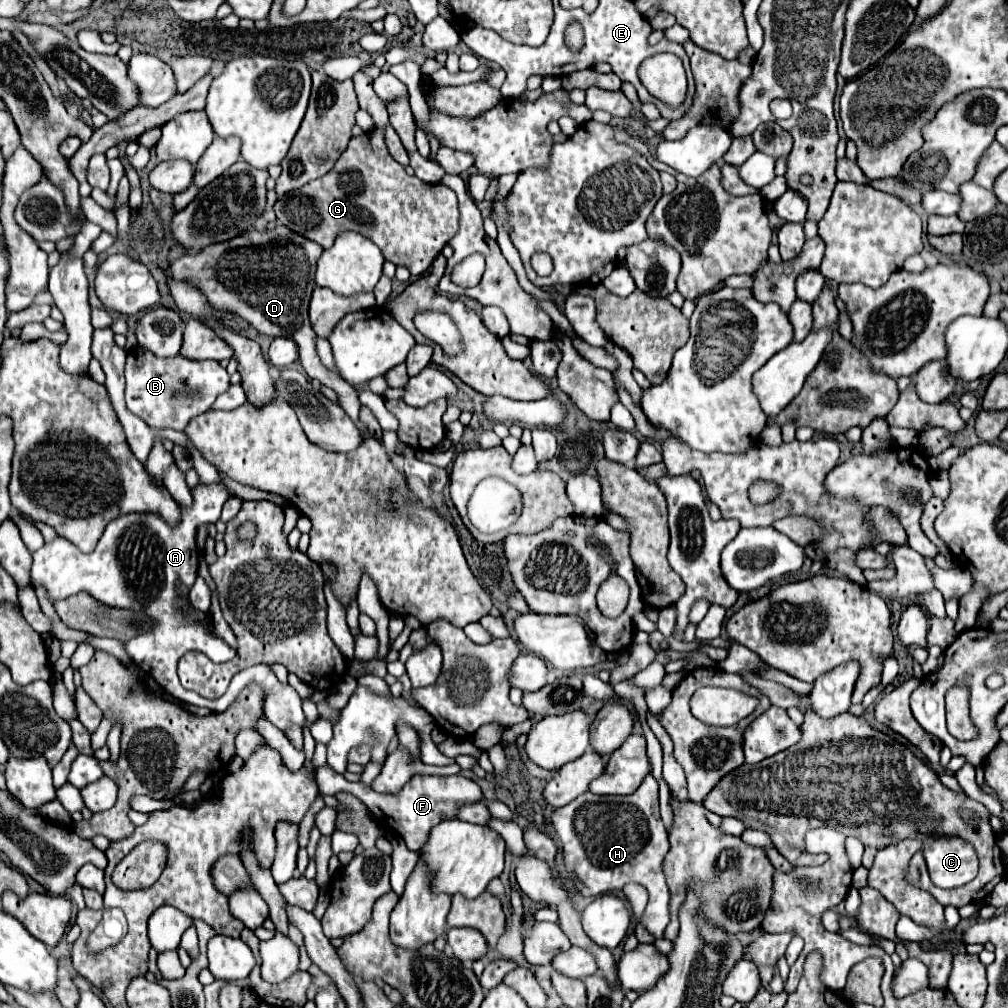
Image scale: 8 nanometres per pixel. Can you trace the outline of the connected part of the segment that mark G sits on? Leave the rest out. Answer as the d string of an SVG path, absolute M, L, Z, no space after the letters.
M358 71L352 79L360 107L374 119L374 131L352 137L348 149L324 177L278 197L274 205L276 217L282 225L316 241L324 249L334 245L336 235L356 231L374 241L382 249L386 261L404 265L412 275L422 275L456 233L456 195L440 183L428 185L418 177L410 177L404 167L390 157L382 133L384 125L388 125L386 103L374 93L370 77Z

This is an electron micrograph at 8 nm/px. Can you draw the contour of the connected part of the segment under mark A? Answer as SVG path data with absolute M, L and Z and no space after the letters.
M224 483L194 487L190 489L190 493L192 505L180 507L182 517L176 527L170 527L158 513L128 513L108 523L96 551L92 553L82 553L74 543L70 543L64 537L54 539L50 545L34 553L34 563L30 571L32 587L34 589L44 587L48 599L66 599L70 595L76 595L78 591L88 591L100 603L106 603L110 607L142 611L148 617L156 619L156 625L150 631L144 631L142 635L136 635L126 643L126 651L142 671L152 675L156 683L178 701L196 707L208 707L210 711L220 713L226 711L226 707L230 707L230 703L240 695L240 691L250 681L256 681L266 691L264 715L278 729L282 731L290 727L308 729L312 723L308 723L302 713L298 693L290 685L282 685L276 679L270 665L266 663L258 663L236 673L220 699L204 699L198 693L186 691L180 685L176 665L186 651L198 649L216 663L222 663L226 657L228 659L232 657L232 651L224 643L224 639L204 629L204 625L190 613L190 605L182 601L186 599L190 587L198 577L196 529L202 523L216 523L220 519L222 505L228 501L230 493Z

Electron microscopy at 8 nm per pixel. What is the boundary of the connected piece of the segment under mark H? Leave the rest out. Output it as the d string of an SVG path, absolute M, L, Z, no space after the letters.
M648 773L648 777L644 777L642 785L632 793L632 795L594 795L594 793L584 793L580 797L576 797L572 803L556 809L552 813L552 825L554 831L562 843L562 855L564 855L564 865L566 871L572 873L576 879L582 881L582 885L586 889L580 889L582 895L604 895L604 893L616 893L622 891L622 887L626 883L640 883L642 887L646 887L650 899L642 917L642 923L646 925L646 929L656 937L664 937L664 929L666 923L670 921L668 917L668 901L670 901L670 891L666 887L666 879L662 875L662 859L666 857L668 851L668 833L666 827L660 819L660 807L658 807L658 783L652 777L652 773Z

